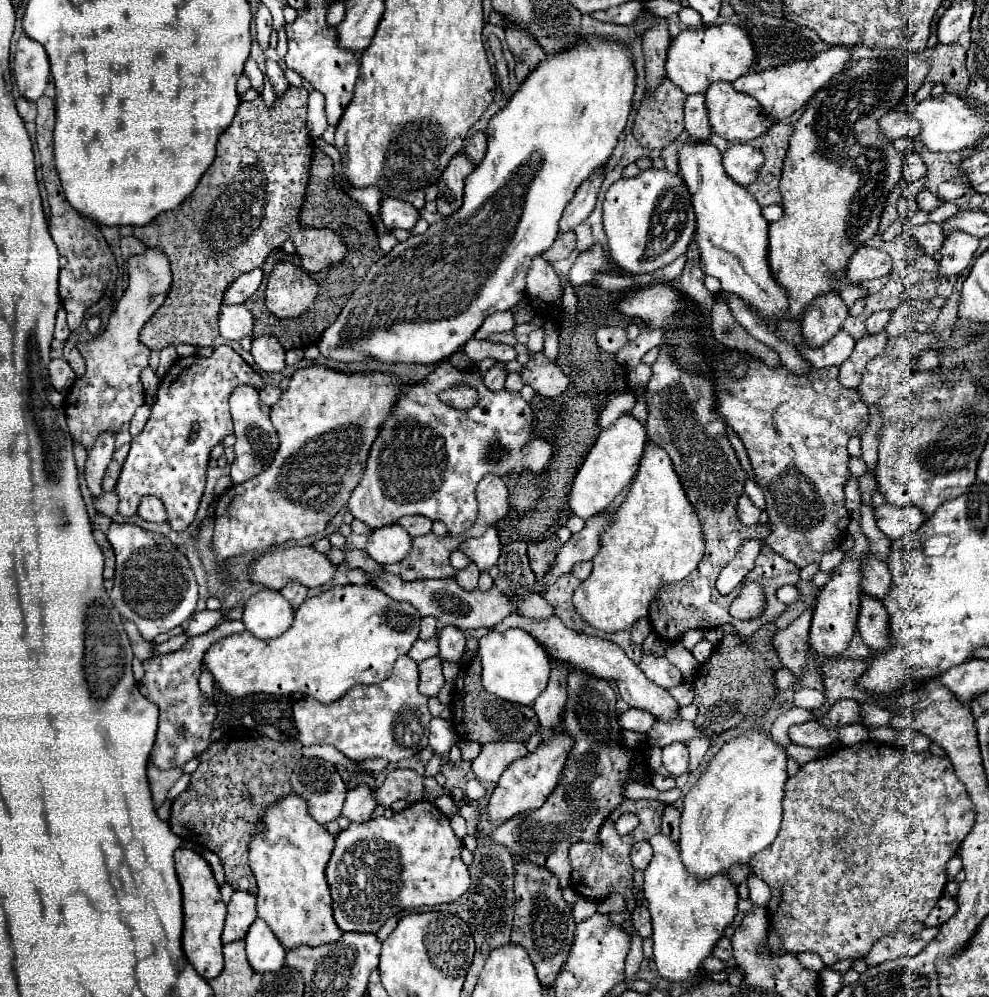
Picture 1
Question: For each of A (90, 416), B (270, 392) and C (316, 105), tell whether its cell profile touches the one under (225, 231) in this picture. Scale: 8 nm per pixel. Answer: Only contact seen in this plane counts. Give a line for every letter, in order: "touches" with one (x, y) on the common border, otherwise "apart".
A: touches (165, 296)
B: apart
C: touches (306, 119)

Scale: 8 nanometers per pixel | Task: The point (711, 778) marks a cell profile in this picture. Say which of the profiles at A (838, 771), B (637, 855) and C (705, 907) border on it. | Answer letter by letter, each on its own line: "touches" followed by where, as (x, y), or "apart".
A: touches (779, 826)
B: apart
C: touches (690, 871)

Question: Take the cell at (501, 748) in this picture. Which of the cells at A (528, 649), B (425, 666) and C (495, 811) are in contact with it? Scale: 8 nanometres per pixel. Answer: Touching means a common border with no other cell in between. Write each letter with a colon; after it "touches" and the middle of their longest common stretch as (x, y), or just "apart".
A: apart
B: apart
C: touches (509, 765)

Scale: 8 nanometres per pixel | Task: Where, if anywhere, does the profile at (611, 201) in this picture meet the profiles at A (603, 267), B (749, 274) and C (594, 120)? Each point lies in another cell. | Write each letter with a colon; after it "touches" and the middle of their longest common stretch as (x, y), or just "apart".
A: touches (616, 263)
B: touches (691, 202)
C: apart

